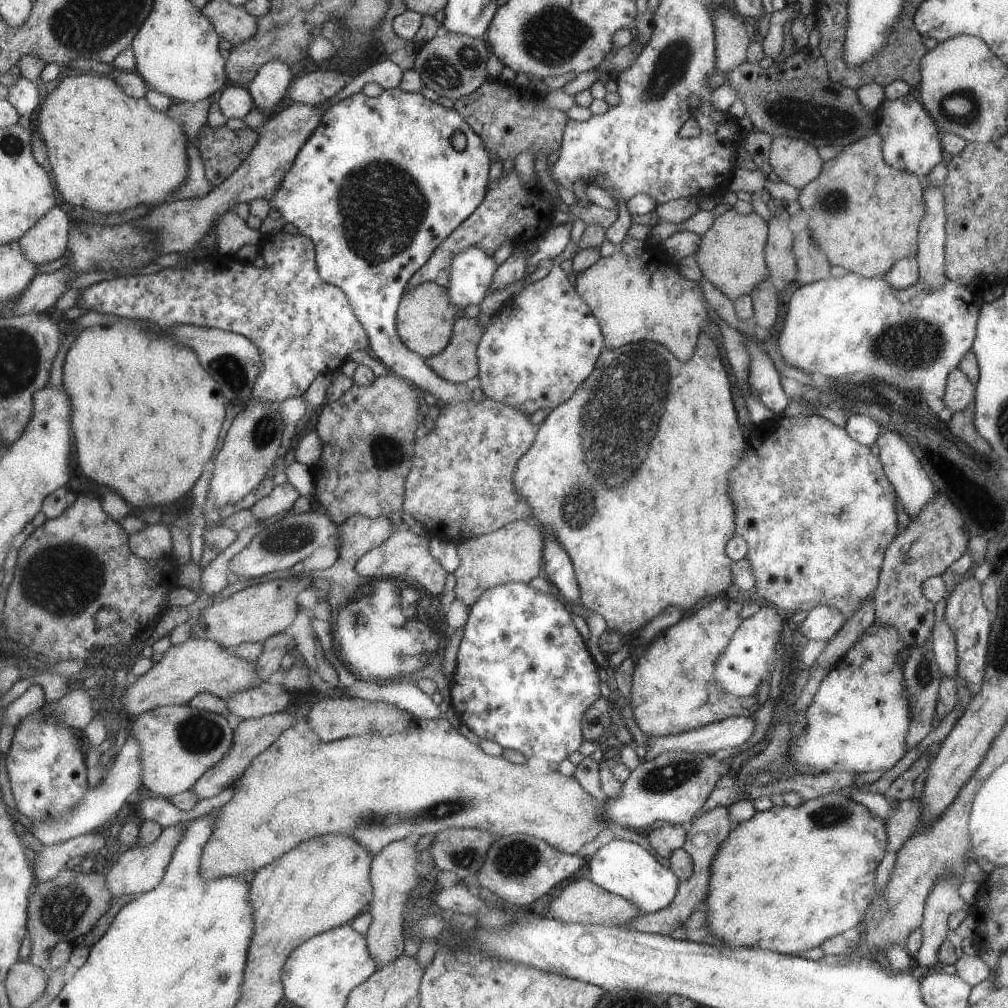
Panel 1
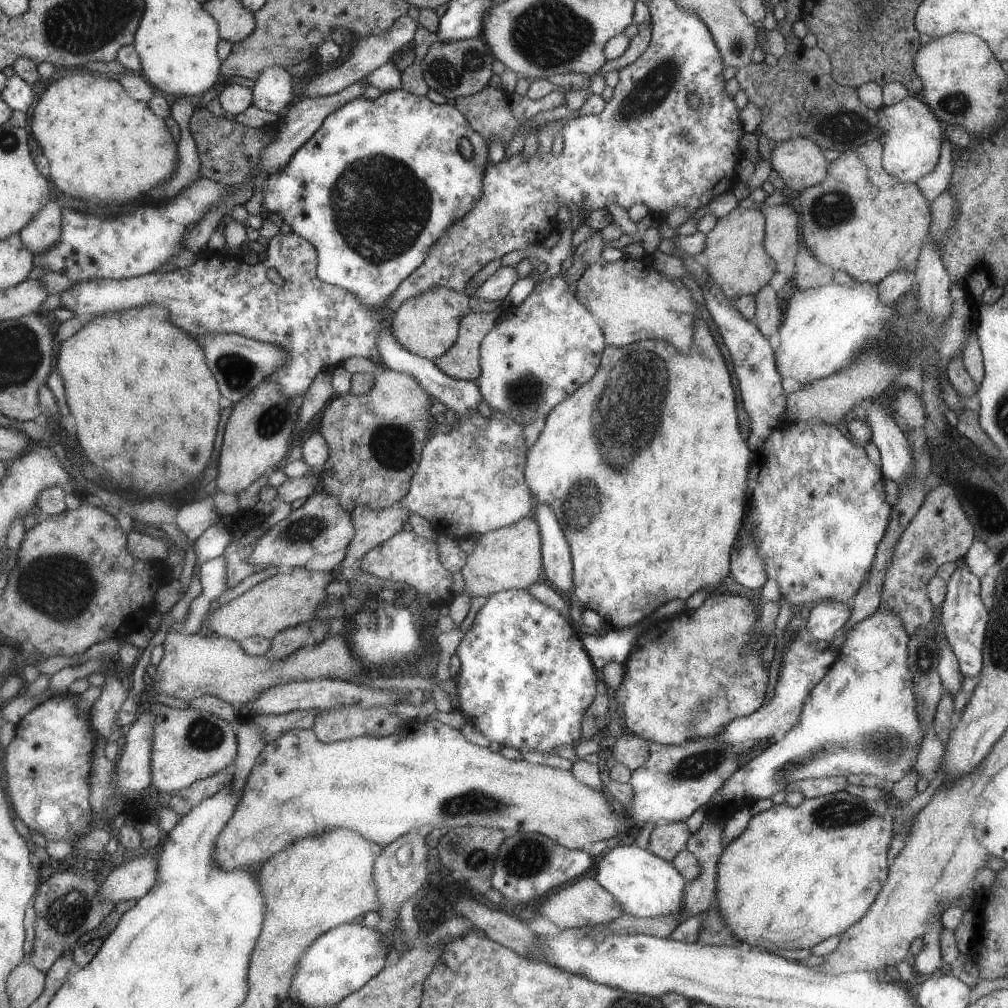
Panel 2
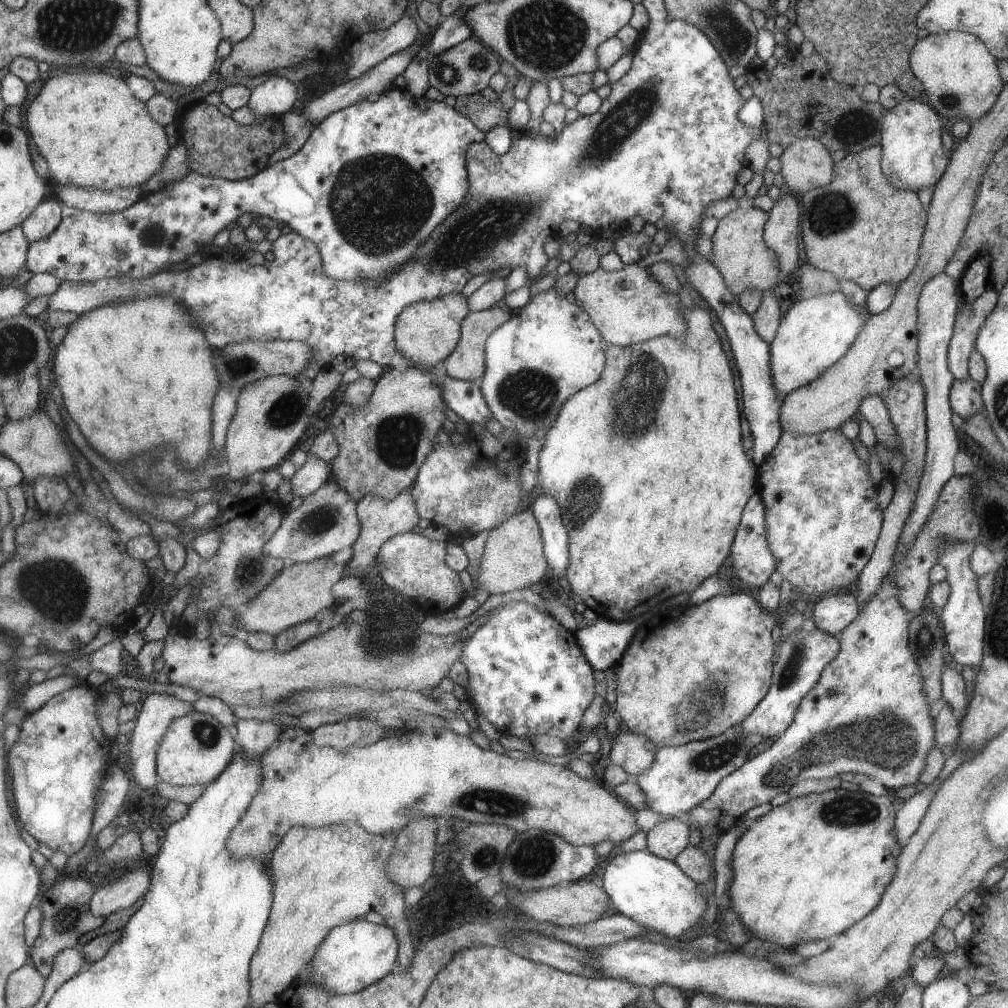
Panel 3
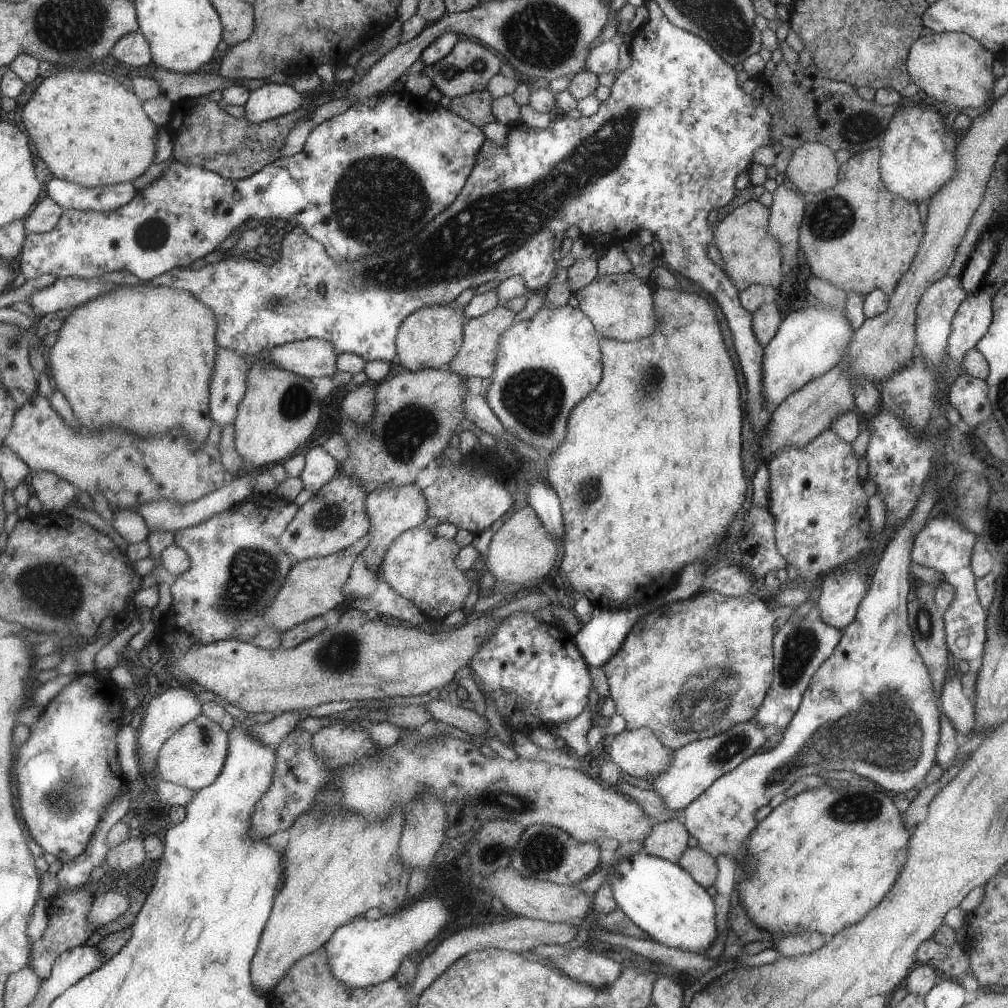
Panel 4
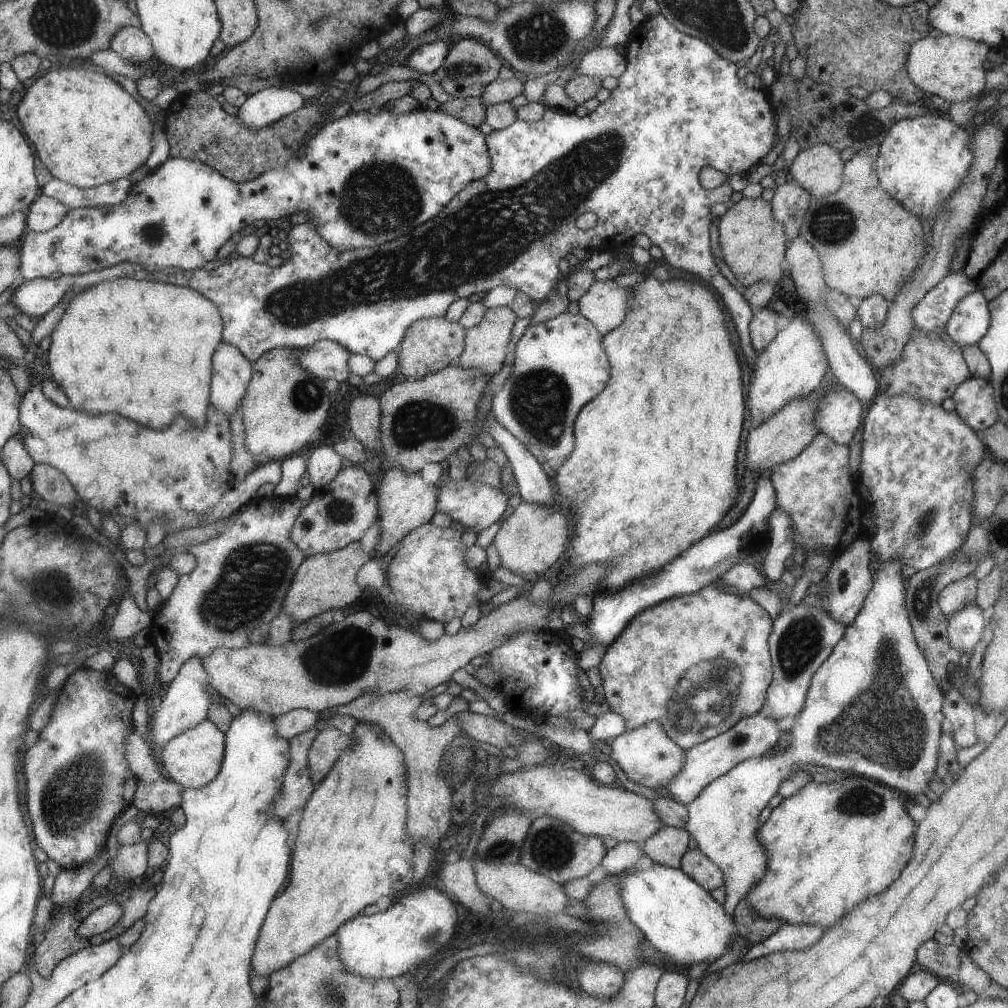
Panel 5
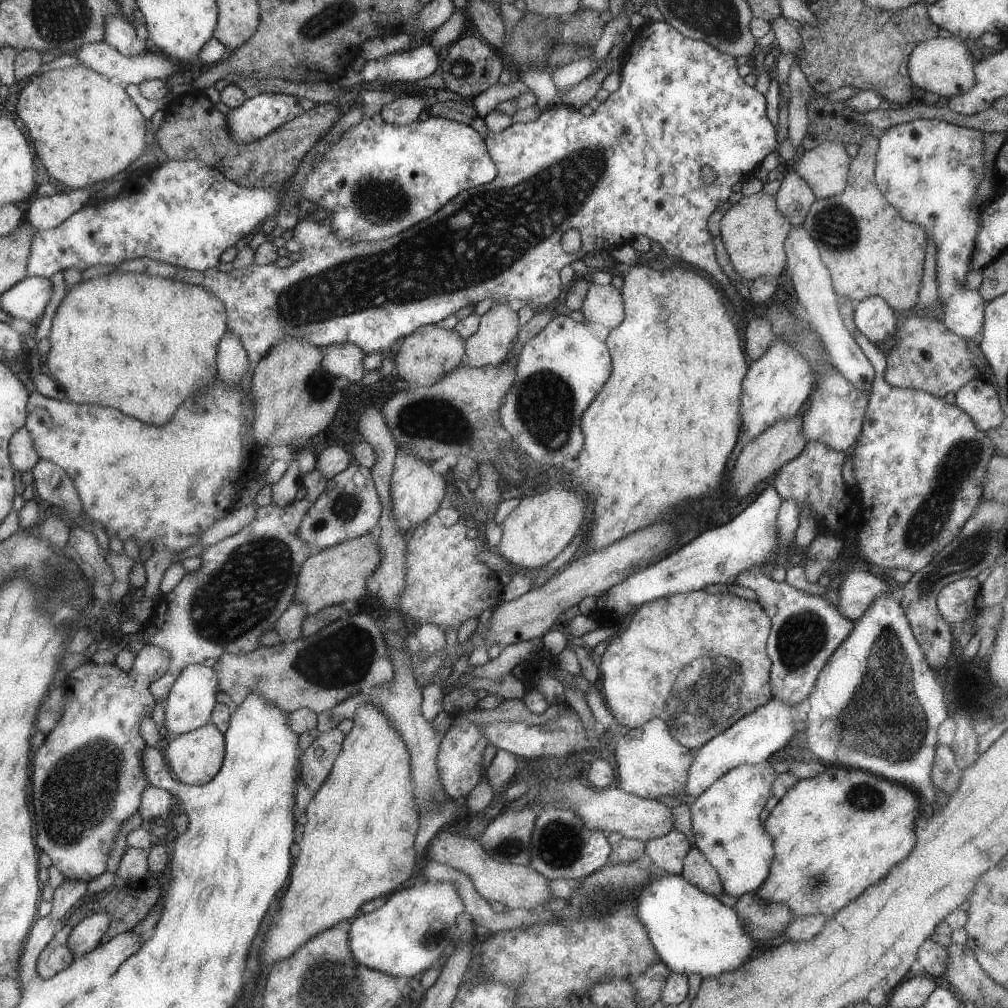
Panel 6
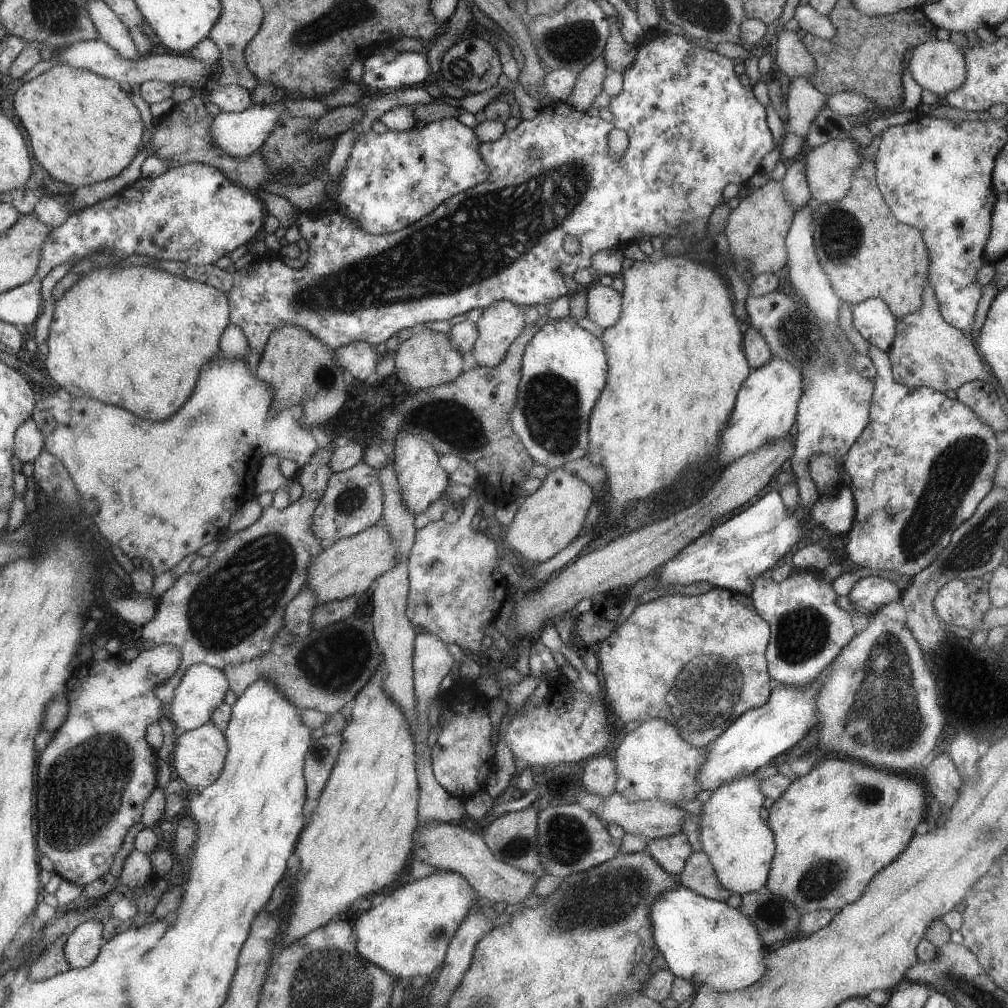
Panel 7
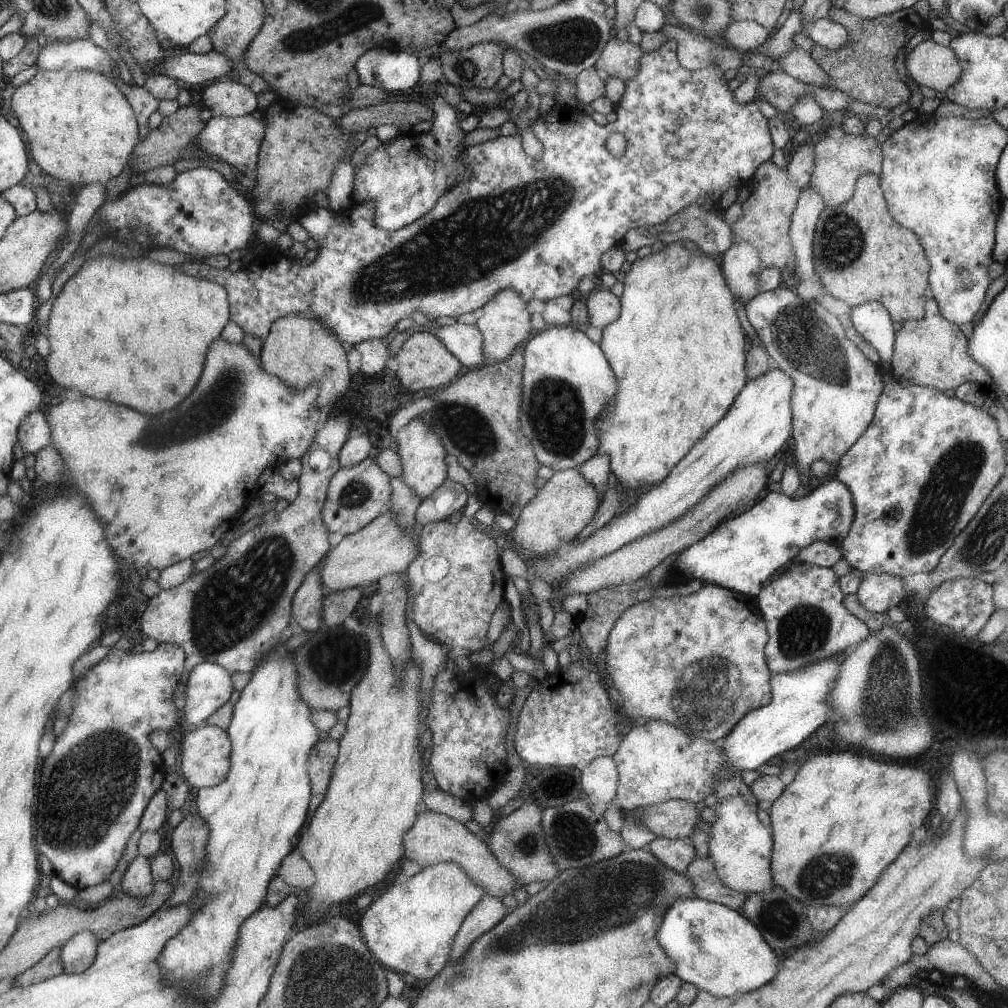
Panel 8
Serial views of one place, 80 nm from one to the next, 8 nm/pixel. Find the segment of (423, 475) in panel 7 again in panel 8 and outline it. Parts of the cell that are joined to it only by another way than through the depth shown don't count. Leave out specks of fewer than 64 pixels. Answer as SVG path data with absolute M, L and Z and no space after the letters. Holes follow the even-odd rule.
M413 417L407 424L399 428L396 436L393 437L393 441L401 459L401 479L423 500L446 479L447 466L443 458L447 455L447 450L437 435L426 425L426 422L419 417Z

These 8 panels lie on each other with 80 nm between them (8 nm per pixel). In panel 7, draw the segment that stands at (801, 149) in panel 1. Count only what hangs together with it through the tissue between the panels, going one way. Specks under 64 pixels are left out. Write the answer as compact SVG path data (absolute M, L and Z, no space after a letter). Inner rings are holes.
M850 136L844 139L829 139L823 144L813 147L804 156L806 179L810 196L818 203L832 203L848 194L851 188L851 178L856 166L865 156L859 156L855 151L855 142Z

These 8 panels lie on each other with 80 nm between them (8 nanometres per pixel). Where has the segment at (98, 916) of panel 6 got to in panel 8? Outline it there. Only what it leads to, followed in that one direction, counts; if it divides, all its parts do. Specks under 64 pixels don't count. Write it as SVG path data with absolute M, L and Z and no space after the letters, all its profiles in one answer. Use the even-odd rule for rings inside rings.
M93 930L78 932L62 948L62 963L65 973L85 972L94 962L101 941Z

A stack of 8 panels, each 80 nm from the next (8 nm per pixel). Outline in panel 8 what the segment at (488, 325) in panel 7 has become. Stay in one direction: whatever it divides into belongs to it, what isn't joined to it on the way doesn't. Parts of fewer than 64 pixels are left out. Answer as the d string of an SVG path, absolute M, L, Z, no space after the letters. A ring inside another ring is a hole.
M503 289L487 301L478 311L474 324L482 336L482 357L484 363L504 361L529 336L529 314L525 302L514 290Z

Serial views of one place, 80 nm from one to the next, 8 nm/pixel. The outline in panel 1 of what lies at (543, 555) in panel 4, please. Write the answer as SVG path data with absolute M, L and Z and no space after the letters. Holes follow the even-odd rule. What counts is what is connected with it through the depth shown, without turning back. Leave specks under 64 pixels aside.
M528 519L513 521L493 532L460 541L456 544L456 553L460 561L452 572L455 576L455 598L469 608L481 597L481 594L494 586L505 583L525 583L527 585L531 578L535 578L541 572L541 546L544 546L541 542L543 542L541 540L541 528Z

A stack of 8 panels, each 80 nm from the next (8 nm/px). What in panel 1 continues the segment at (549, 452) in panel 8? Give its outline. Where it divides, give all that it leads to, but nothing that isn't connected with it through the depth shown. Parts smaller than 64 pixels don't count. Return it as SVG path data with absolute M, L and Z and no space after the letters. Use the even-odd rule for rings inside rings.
M567 242L562 252L553 259L552 267L544 278L526 286L516 296L512 295L501 310L488 320L476 348L479 368L477 378L483 396L516 408L526 415L533 414L539 408L547 411L567 401L595 368L595 360L598 360L604 345L602 332L599 332L600 325L591 316L584 299L575 294L567 274L559 267L563 260L572 259L576 252L576 247Z

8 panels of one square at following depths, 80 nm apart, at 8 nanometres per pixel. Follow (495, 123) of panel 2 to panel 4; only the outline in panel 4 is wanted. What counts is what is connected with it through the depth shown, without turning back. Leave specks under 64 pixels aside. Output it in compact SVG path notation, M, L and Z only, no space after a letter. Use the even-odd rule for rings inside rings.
M487 91L474 92L452 98L446 108L458 117L482 128L486 123L496 122L491 110L492 100Z

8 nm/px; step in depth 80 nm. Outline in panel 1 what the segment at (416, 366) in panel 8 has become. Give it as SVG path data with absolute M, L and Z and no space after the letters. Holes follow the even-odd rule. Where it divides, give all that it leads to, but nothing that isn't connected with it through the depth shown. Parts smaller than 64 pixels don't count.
M424 282L413 289L407 289L400 298L396 310L396 331L401 342L410 351L424 359L435 357L448 346L456 322L457 308L449 302L446 288L434 282Z

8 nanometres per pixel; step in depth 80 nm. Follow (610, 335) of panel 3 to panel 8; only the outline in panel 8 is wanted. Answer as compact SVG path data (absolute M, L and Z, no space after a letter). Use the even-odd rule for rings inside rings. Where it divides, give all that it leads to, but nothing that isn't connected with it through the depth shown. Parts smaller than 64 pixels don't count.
M602 287L593 289L585 298L587 302L587 324L603 328L620 316L620 298Z

